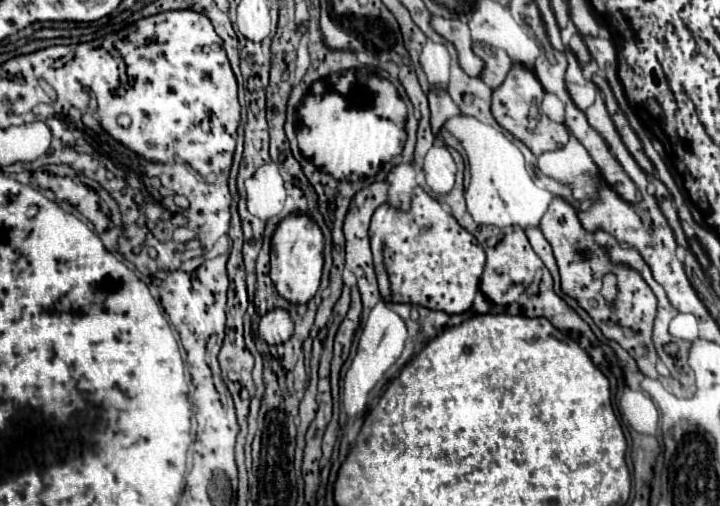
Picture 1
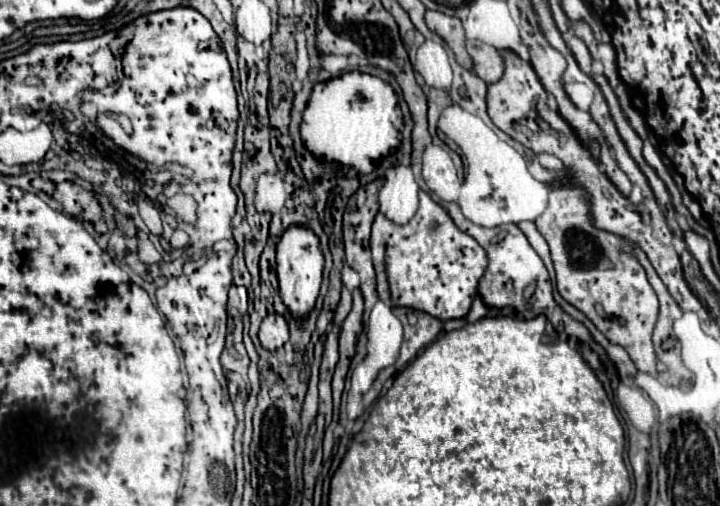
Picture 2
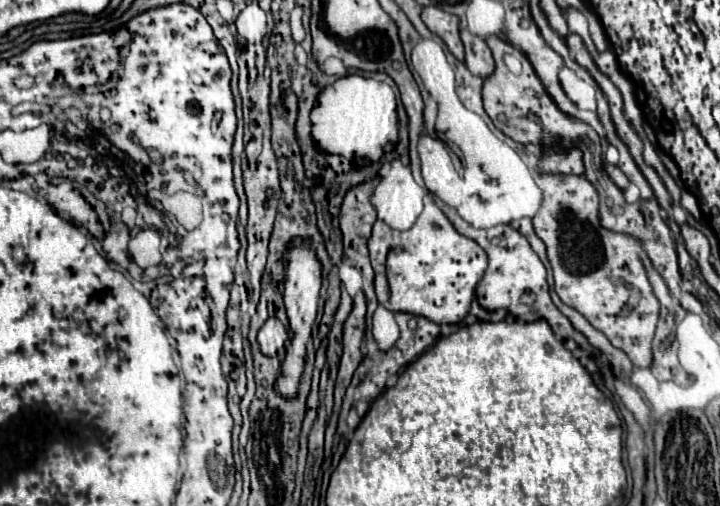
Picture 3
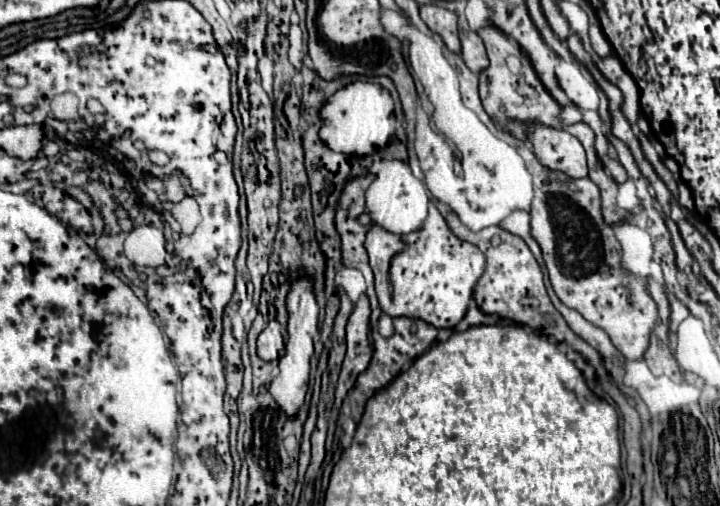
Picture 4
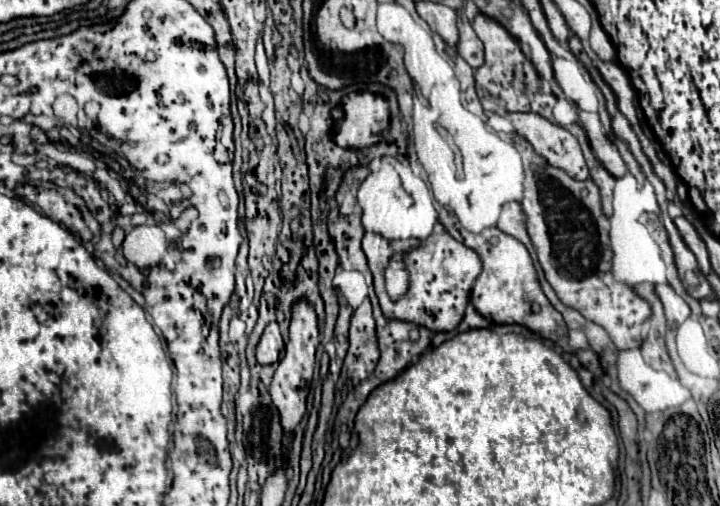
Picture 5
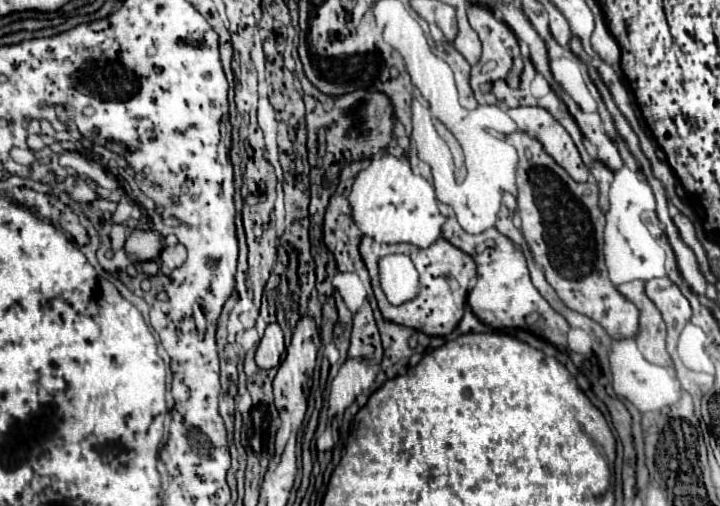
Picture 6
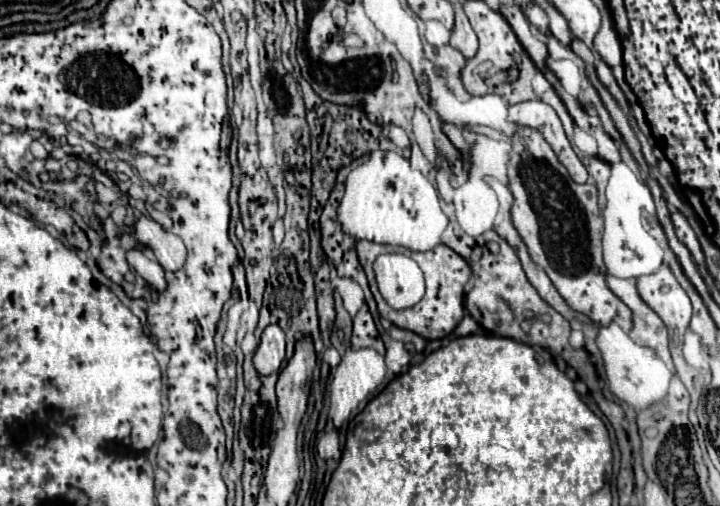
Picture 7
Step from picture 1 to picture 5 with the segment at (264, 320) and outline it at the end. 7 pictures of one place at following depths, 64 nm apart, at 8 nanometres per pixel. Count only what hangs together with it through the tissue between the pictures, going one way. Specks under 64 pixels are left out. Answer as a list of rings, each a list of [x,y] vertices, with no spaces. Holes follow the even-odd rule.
[[[276,322],[268,324],[260,342],[258,342],[258,348],[256,348],[256,358],[260,364],[276,364],[280,360],[280,354],[284,350],[284,340],[282,340],[282,334],[280,334],[280,328]]]

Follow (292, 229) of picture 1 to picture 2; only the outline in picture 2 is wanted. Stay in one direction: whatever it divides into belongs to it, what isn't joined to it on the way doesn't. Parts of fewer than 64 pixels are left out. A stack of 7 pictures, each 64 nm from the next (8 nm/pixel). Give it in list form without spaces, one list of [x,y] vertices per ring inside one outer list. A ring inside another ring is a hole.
[[[288,228],[284,236],[278,242],[276,248],[276,272],[280,282],[280,296],[290,314],[302,322],[308,318],[308,314],[314,310],[320,282],[322,282],[322,268],[324,268],[324,256],[320,252],[318,236],[308,228]]]

